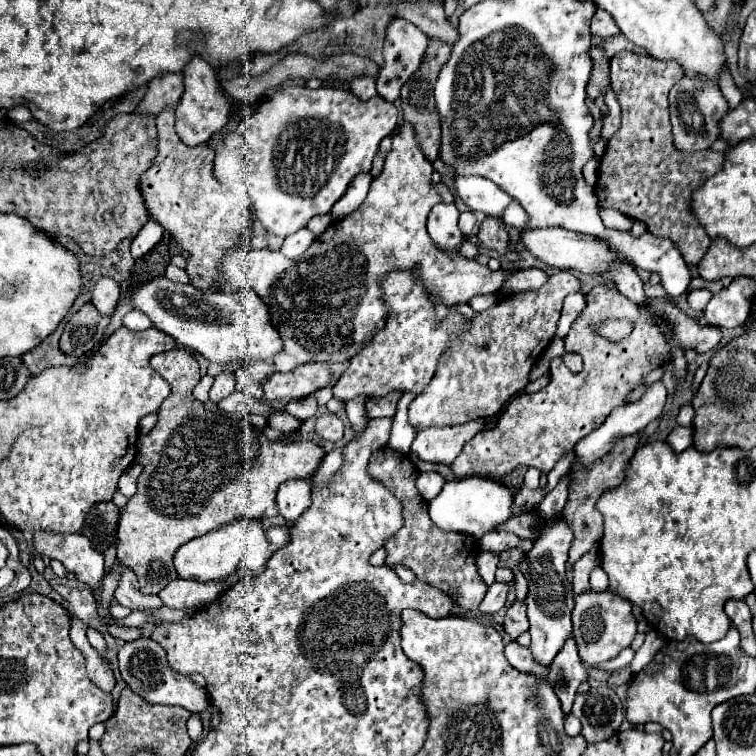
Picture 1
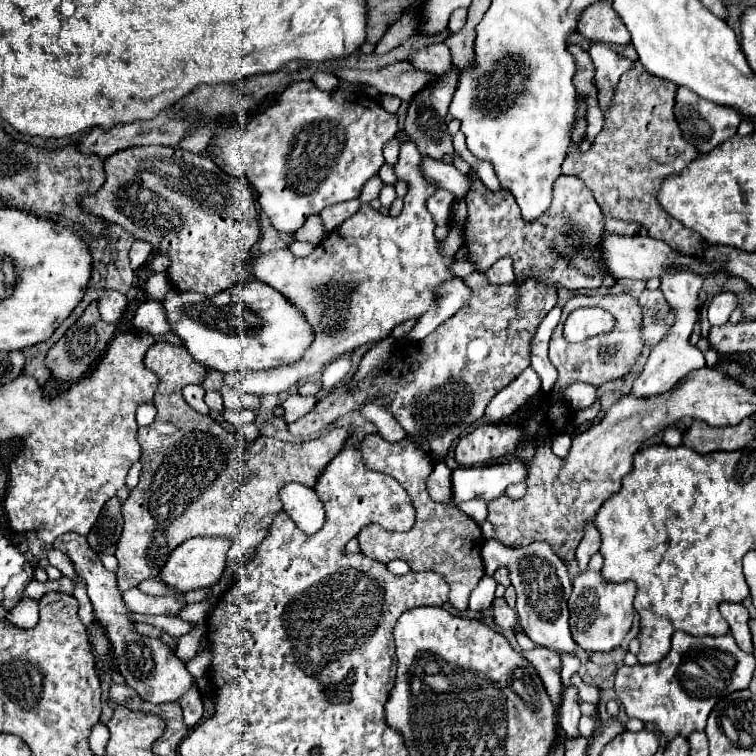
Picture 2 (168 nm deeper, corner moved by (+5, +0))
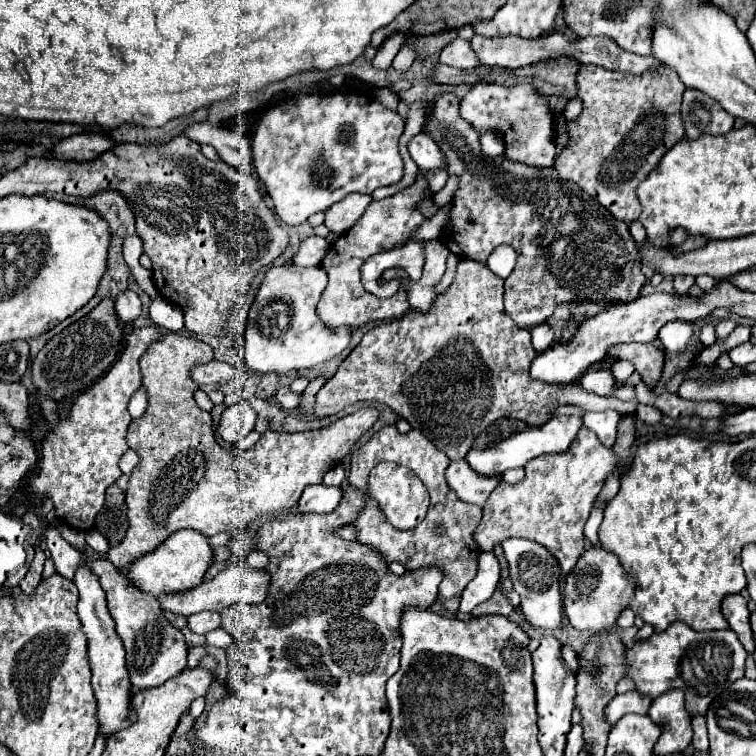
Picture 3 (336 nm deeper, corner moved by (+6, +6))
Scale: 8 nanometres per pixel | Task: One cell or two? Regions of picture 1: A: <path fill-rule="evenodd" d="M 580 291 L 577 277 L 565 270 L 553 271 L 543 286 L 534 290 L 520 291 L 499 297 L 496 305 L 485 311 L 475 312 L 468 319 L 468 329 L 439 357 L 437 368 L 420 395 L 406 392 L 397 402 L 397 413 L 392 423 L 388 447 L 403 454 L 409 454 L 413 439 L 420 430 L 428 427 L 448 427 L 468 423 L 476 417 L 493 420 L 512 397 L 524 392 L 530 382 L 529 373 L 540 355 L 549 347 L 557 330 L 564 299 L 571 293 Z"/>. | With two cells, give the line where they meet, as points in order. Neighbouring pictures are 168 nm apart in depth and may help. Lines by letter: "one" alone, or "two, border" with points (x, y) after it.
A: two, border (416, 395), (407, 407), (408, 422), (416, 432)

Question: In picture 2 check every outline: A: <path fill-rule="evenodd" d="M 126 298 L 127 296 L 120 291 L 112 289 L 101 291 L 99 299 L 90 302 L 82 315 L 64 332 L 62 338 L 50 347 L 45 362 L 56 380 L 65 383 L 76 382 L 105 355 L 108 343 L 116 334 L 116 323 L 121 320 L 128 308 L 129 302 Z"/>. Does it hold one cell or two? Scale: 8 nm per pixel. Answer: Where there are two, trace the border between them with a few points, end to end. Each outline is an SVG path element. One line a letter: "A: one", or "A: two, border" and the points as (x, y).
A: two, border (96, 301), (98, 314), (106, 322), (113, 322), (115, 324)

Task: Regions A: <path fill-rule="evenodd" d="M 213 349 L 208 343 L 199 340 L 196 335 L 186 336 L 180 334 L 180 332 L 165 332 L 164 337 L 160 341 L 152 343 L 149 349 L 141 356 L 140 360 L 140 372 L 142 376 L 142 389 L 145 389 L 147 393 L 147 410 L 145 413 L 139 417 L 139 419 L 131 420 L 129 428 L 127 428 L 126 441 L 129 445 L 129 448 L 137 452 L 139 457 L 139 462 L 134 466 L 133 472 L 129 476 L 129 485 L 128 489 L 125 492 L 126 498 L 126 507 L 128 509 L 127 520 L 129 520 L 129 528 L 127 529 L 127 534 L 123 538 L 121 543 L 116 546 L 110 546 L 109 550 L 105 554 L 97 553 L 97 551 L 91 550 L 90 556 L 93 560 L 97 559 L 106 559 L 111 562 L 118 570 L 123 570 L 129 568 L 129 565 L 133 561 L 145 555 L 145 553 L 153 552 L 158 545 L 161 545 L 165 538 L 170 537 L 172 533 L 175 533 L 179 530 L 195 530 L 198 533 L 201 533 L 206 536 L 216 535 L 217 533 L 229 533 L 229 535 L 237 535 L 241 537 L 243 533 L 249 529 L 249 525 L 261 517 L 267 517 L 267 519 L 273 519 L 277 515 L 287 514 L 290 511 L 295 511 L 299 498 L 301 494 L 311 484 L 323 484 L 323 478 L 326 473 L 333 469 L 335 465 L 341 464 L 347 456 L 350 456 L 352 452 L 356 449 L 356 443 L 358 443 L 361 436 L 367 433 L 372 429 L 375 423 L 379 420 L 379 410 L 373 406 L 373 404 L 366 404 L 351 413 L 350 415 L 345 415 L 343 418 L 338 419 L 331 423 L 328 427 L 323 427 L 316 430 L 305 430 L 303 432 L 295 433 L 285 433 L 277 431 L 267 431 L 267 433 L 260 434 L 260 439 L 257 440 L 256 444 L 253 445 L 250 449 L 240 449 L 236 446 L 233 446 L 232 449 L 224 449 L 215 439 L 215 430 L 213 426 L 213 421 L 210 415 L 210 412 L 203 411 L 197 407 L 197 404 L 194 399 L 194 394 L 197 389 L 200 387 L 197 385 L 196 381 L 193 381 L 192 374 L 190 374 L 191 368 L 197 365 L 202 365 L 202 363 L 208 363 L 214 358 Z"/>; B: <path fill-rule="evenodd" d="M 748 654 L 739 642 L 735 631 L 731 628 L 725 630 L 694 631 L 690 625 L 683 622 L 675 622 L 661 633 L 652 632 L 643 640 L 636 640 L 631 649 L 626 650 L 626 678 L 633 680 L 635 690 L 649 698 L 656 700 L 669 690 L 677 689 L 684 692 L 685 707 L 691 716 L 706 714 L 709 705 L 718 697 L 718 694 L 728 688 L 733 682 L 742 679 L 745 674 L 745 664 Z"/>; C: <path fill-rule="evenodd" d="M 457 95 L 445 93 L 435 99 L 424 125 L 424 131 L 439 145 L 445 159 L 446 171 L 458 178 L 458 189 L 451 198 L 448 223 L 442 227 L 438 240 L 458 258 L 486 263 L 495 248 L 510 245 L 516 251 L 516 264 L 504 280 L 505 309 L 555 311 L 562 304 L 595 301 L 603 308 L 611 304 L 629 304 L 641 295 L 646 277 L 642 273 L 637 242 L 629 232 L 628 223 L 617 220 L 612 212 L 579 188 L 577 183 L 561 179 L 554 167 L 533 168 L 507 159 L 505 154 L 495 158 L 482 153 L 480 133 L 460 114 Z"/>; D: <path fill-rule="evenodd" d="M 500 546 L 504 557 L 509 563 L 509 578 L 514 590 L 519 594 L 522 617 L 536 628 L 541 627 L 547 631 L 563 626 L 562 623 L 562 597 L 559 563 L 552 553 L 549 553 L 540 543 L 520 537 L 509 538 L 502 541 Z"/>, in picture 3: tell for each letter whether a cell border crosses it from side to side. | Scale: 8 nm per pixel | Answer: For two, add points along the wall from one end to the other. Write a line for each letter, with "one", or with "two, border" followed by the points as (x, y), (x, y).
A: one
B: one
C: one
D: one

